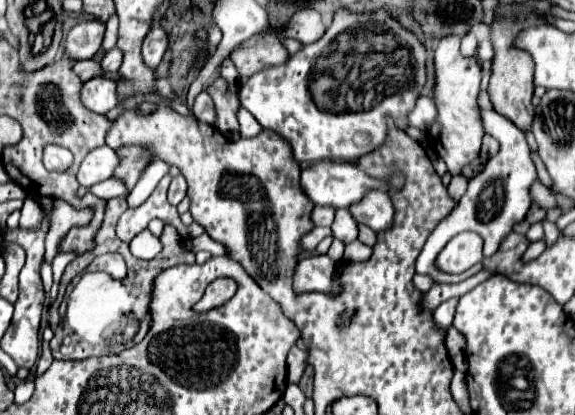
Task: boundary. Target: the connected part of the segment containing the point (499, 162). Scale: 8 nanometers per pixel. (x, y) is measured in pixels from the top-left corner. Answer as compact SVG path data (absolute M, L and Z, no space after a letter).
M479 109L481 115L481 123L487 135L491 135L493 139L499 141L499 153L487 161L485 169L469 179L467 191L465 195L459 199L457 207L435 227L435 231L429 235L421 255L417 257L417 273L421 275L429 275L433 279L433 283L459 283L463 279L467 279L469 275L481 271L481 264L473 265L469 271L461 273L461 275L447 275L435 269L435 257L439 255L439 251L445 247L445 243L455 237L461 231L475 231L483 237L485 247L483 247L483 257L491 257L497 251L497 245L509 235L509 231L513 229L515 223L523 221L533 199L531 199L531 185L537 181L537 169L535 163L531 159L531 149L527 145L527 139L523 135L523 131L519 131L507 117L491 111L491 109Z

